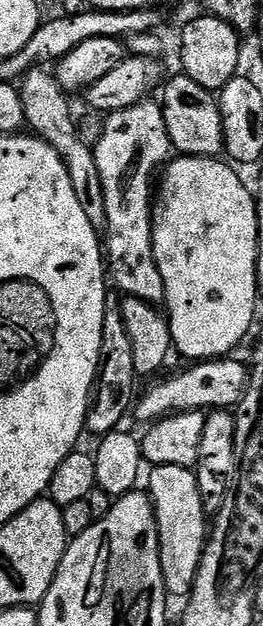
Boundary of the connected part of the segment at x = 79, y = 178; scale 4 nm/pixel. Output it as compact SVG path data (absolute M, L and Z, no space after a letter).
M35 66L21 79L19 90L25 107L26 126L43 141L54 147L69 171L73 189L88 216L90 225L101 231L106 228L105 197L101 186L101 175L97 169L94 148L81 137L71 113L68 94L60 86L58 76L44 66Z

